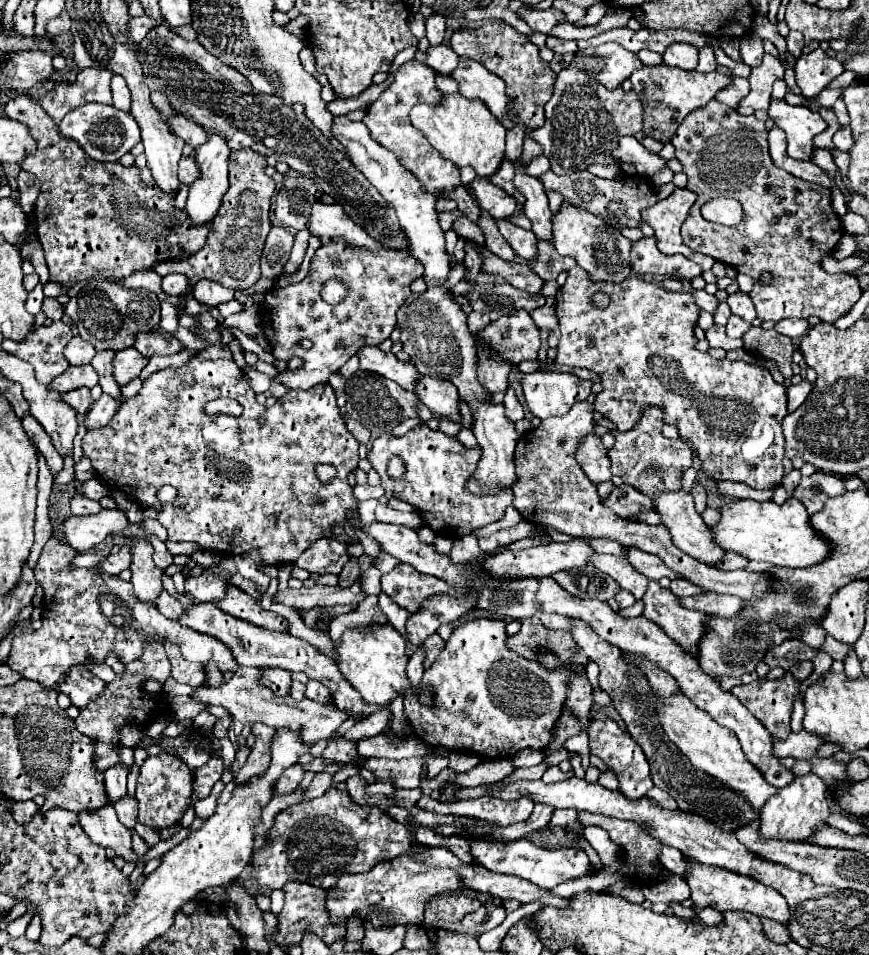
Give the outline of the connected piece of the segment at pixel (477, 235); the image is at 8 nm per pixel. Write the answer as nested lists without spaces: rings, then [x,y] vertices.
[[[459,218],[453,222],[453,230],[463,236],[463,238],[469,238],[469,240],[475,240],[477,244],[483,244],[485,236],[479,232],[479,226],[467,218]]]

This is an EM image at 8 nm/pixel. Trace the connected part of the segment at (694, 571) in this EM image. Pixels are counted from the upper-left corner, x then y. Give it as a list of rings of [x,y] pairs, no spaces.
[[[581,402],[575,404],[565,416],[543,420],[537,428],[525,432],[519,438],[515,448],[515,466],[517,466],[517,482],[513,484],[515,500],[513,506],[521,512],[521,516],[537,526],[549,526],[557,532],[569,534],[573,538],[591,536],[591,538],[609,538],[623,546],[635,546],[643,552],[659,556],[669,568],[681,572],[691,582],[703,586],[709,592],[731,594],[743,600],[757,600],[765,596],[773,584],[773,578],[767,572],[747,572],[747,570],[717,570],[699,560],[693,560],[685,552],[681,552],[673,542],[671,534],[663,524],[649,526],[643,522],[621,520],[621,516],[609,512],[605,504],[601,504],[597,488],[583,474],[581,466],[575,460],[575,452],[585,440],[587,434],[593,432],[593,404]]]

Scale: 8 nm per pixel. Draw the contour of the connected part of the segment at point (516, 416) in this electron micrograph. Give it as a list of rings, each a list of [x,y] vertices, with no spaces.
[[[509,386],[507,392],[505,392],[503,404],[505,404],[505,414],[507,414],[513,422],[519,422],[519,420],[523,418],[523,404],[519,402],[519,398],[517,398],[517,394],[515,394],[515,390],[513,390],[511,386]]]

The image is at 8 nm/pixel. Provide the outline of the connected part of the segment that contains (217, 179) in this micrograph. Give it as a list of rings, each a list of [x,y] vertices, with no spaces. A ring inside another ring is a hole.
[[[209,134],[209,140],[195,148],[197,164],[201,168],[201,180],[191,184],[185,210],[195,224],[203,224],[215,218],[221,198],[227,192],[227,160],[231,148],[219,134]]]

